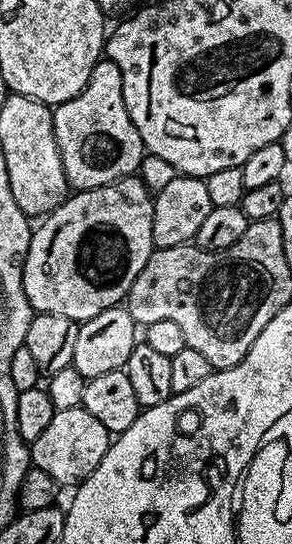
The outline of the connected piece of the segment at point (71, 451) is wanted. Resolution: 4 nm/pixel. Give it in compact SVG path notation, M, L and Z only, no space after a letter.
M82 405L55 410L48 428L44 428L43 434L29 443L30 460L33 469L48 472L52 480L60 484L77 484L97 468L100 460L104 460L104 452L108 452L111 441L110 430L104 428L104 424L100 424L100 420L96 420L96 416L92 416L92 412L88 412Z

